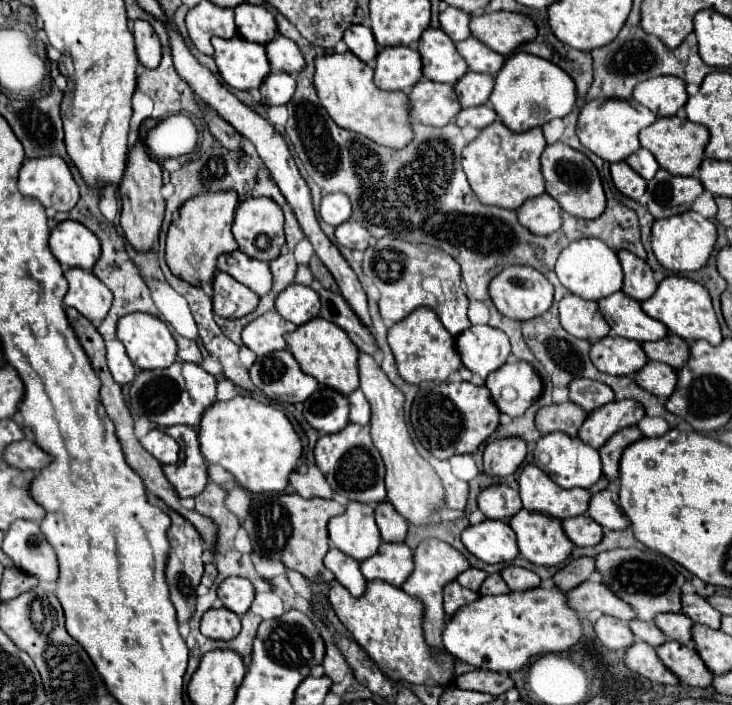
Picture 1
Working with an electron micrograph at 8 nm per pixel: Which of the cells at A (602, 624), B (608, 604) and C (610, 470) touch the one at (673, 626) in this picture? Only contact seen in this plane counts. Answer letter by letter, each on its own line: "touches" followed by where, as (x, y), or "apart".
A: apart
B: apart
C: apart

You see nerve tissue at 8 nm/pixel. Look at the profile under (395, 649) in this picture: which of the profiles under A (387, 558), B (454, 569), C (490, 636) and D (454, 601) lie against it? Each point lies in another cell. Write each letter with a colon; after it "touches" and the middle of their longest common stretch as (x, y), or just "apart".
A: touches (385, 581)
B: touches (422, 621)
C: touches (450, 654)
D: apart

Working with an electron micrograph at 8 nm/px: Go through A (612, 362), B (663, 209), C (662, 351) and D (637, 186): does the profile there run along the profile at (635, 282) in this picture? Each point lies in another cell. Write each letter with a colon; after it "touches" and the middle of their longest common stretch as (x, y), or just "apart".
A: apart
B: apart
C: apart
D: apart

